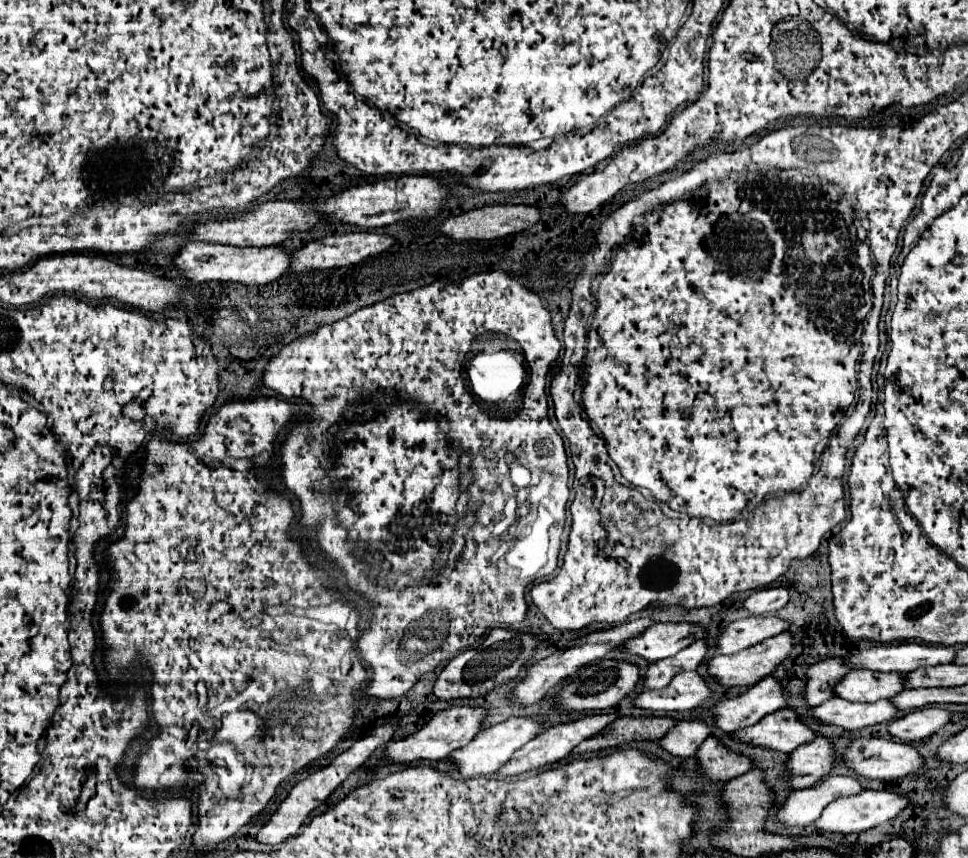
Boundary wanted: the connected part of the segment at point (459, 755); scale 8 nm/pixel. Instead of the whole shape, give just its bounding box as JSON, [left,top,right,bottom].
[448,717,542,779]

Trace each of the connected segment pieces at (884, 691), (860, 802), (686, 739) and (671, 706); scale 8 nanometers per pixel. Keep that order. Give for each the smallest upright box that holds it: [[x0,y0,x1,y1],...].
[[834,671,904,703],[814,791,908,835],[658,721,710,757],[632,671,710,711]]

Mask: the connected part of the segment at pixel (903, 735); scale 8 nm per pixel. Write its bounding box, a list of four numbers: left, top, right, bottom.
[888,707,950,743]

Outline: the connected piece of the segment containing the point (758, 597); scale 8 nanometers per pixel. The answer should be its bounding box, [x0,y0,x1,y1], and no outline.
[744,587,788,615]

